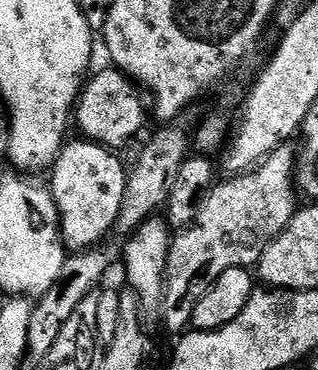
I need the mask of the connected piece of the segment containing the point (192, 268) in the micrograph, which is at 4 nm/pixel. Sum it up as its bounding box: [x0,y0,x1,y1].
[161,145,297,335]

